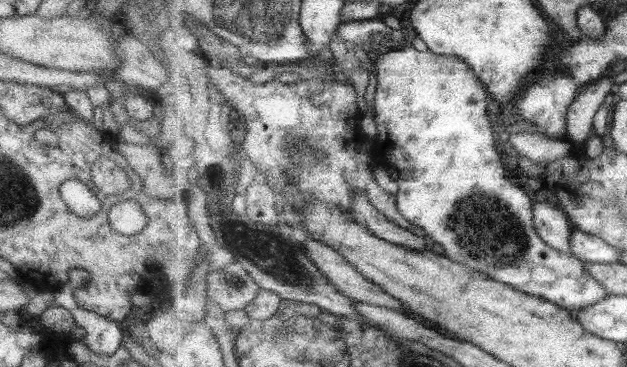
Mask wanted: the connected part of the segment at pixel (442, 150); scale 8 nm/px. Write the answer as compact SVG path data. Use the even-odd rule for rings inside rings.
M404 48L402 50L390 50L389 53L380 54L377 64L378 86L375 96L375 120L377 122L380 138L375 138L377 144L377 158L379 165L386 168L393 180L399 186L399 193L396 195L399 201L399 208L402 215L406 216L410 223L417 228L424 230L434 242L440 244L445 249L445 255L451 260L460 264L470 266L475 272L484 272L494 280L510 284L515 289L521 289L522 292L530 293L534 296L541 296L547 301L554 301L562 305L564 309L582 310L582 308L594 306L600 300L606 300L610 296L610 291L596 279L592 273L586 269L585 262L582 262L572 253L559 252L553 245L548 244L542 239L535 226L535 206L532 193L526 187L521 187L506 178L506 150L503 149L500 141L496 138L496 126L492 126L490 120L490 92L486 89L486 84L482 82L481 76L470 67L458 55L440 55L434 51L424 48Z

